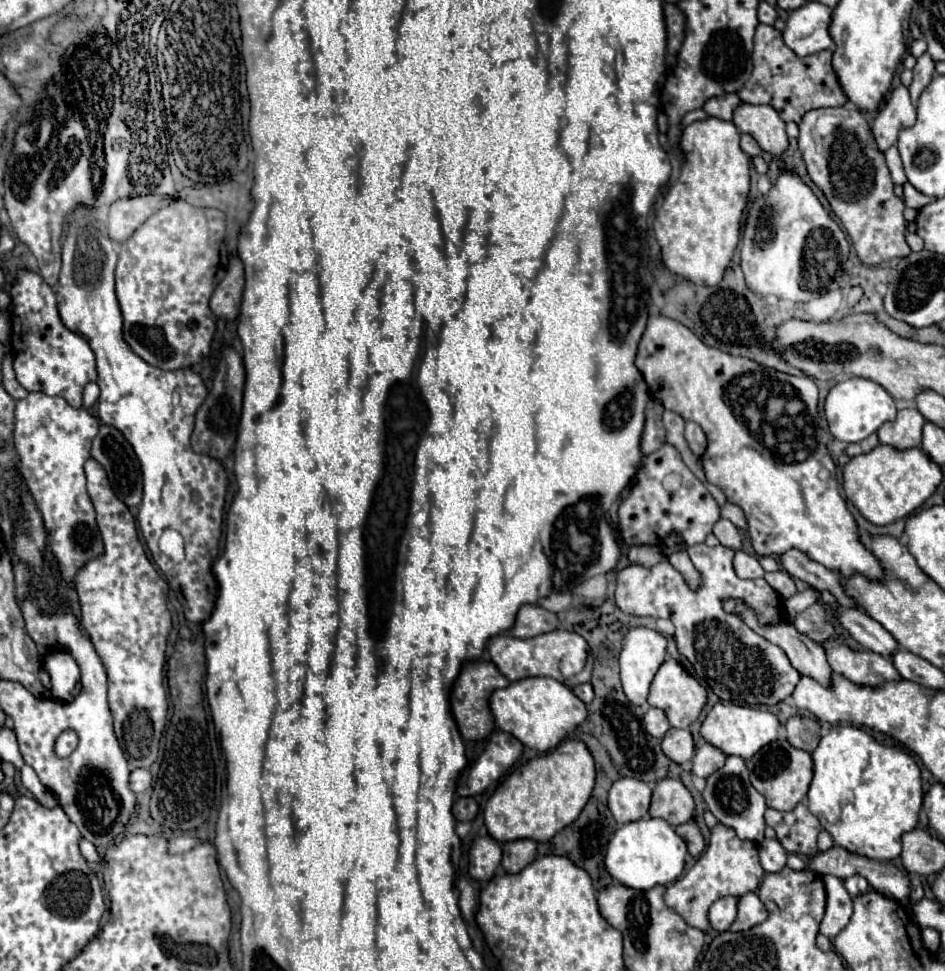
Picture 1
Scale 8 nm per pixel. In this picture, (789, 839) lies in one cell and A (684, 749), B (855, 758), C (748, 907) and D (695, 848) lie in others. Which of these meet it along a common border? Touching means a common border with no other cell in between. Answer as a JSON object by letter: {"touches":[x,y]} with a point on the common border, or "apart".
{"A":"apart","B":{"touches":[813,813]},"C":"apart","D":"apart"}

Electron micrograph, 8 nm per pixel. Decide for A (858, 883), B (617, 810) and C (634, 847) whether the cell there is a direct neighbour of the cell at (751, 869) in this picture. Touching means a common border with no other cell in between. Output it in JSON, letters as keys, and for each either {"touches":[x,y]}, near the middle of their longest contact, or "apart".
{"A":"apart","B":"apart","C":{"touches":[676,879]}}

